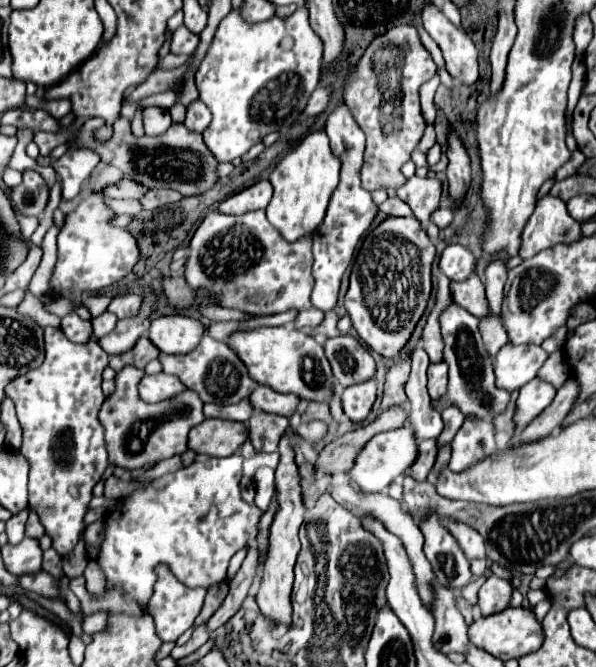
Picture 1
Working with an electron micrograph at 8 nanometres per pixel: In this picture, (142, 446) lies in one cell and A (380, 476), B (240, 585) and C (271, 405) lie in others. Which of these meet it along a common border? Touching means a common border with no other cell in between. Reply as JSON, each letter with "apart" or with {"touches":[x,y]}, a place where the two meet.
{"A":"apart","B":"apart","C":"apart"}

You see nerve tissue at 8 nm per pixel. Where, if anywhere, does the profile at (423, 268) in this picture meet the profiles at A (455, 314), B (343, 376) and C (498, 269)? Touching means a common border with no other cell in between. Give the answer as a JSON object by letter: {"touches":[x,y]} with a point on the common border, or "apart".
{"A":"apart","B":{"touches":[358,338]},"C":"apart"}

